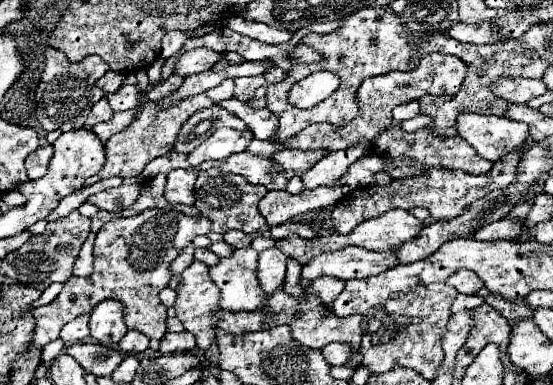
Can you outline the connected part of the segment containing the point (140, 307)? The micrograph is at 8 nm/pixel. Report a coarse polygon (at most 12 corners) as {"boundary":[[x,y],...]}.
{"boundary":[[176,209],[112,219],[96,233],[94,273],[72,275],[32,309],[34,345],[100,301],[124,323],[166,333],[168,265],[212,221]]}

